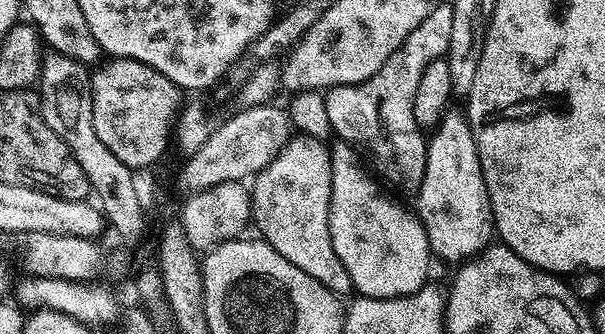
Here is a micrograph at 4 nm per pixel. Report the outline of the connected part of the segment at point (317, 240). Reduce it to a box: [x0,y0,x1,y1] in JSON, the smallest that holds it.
[249,133,353,296]

